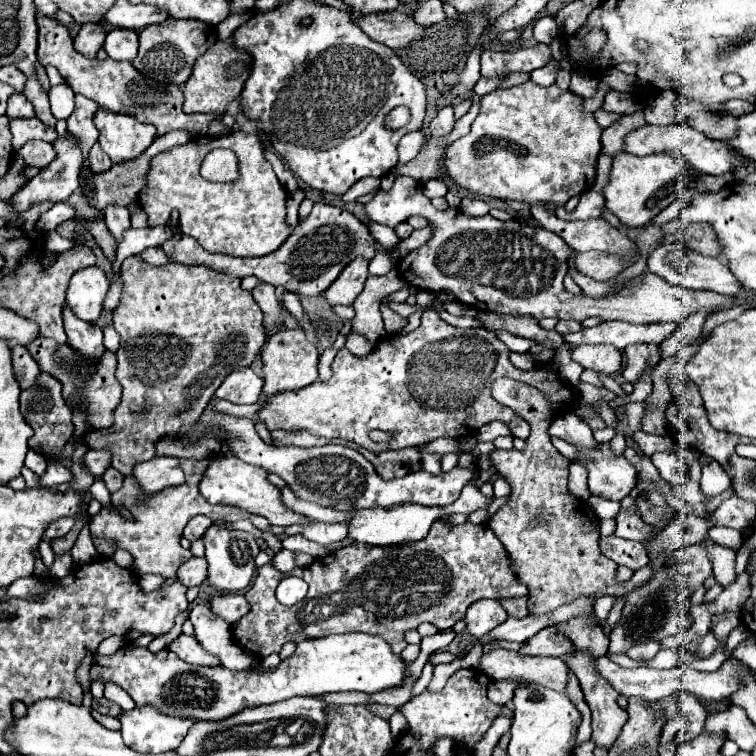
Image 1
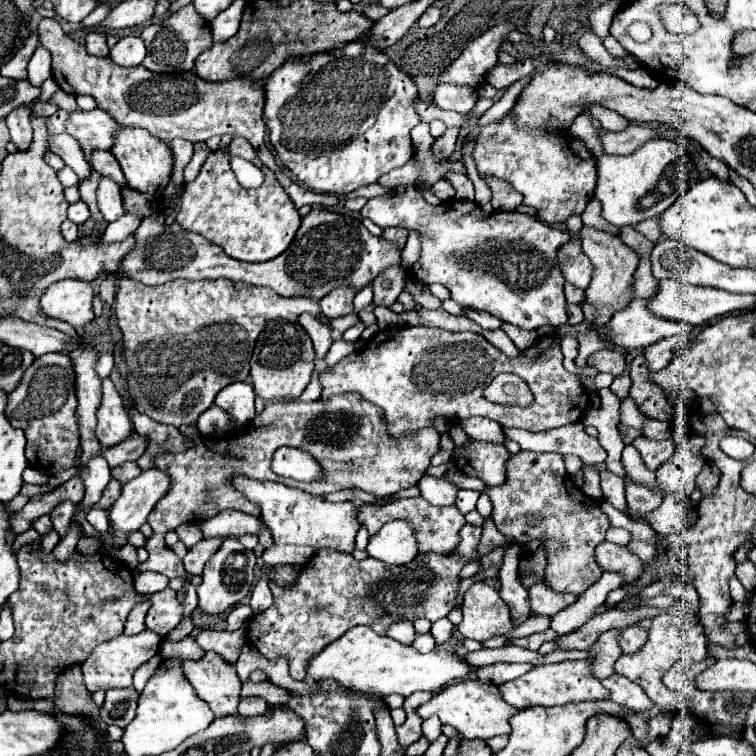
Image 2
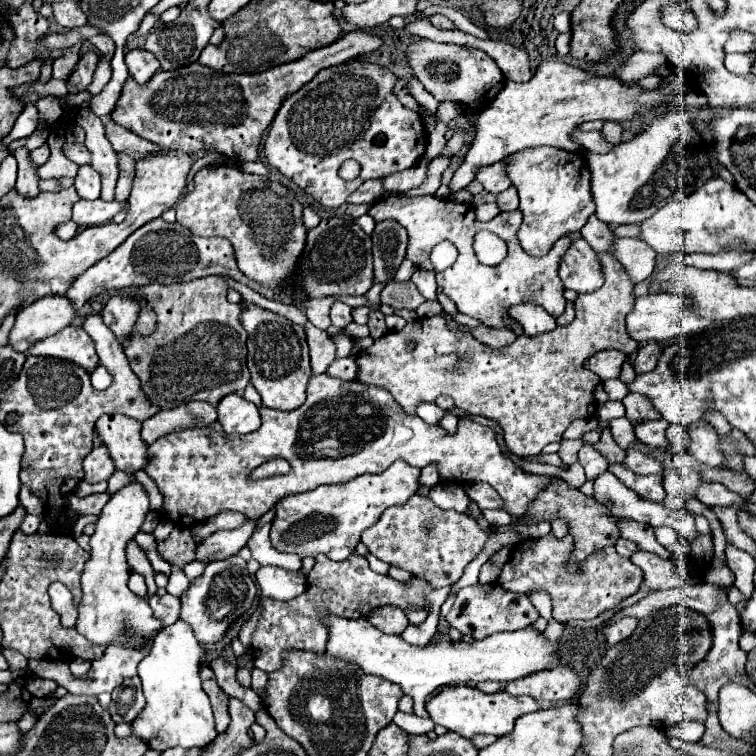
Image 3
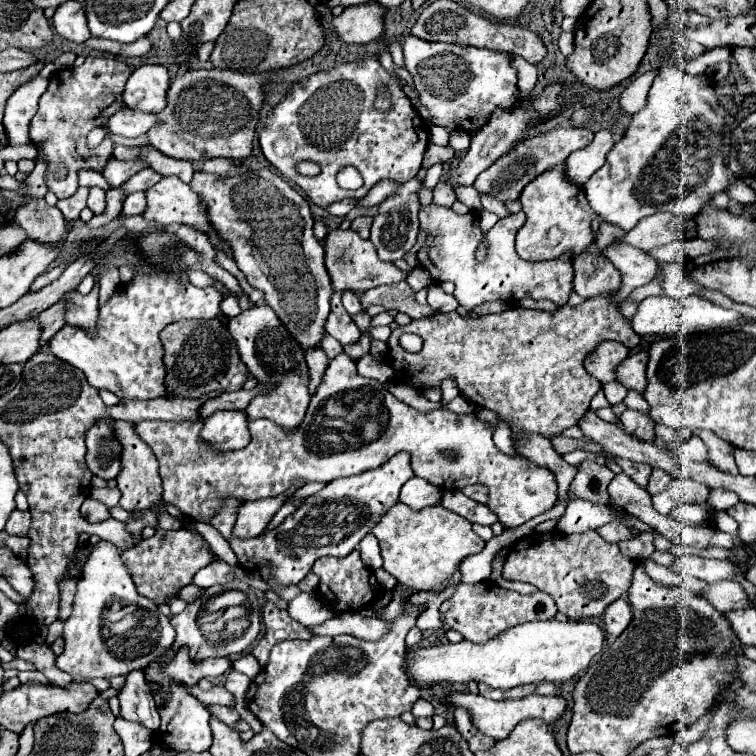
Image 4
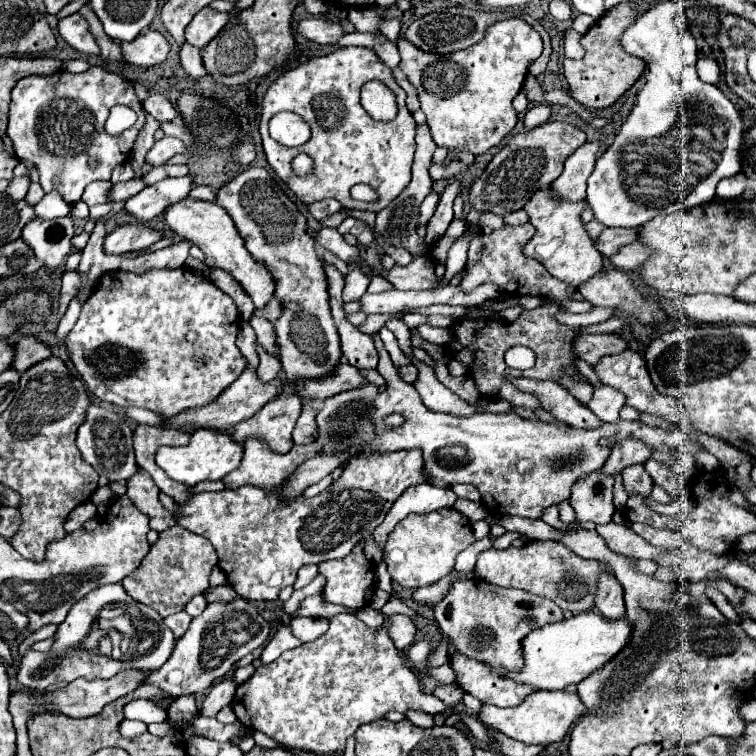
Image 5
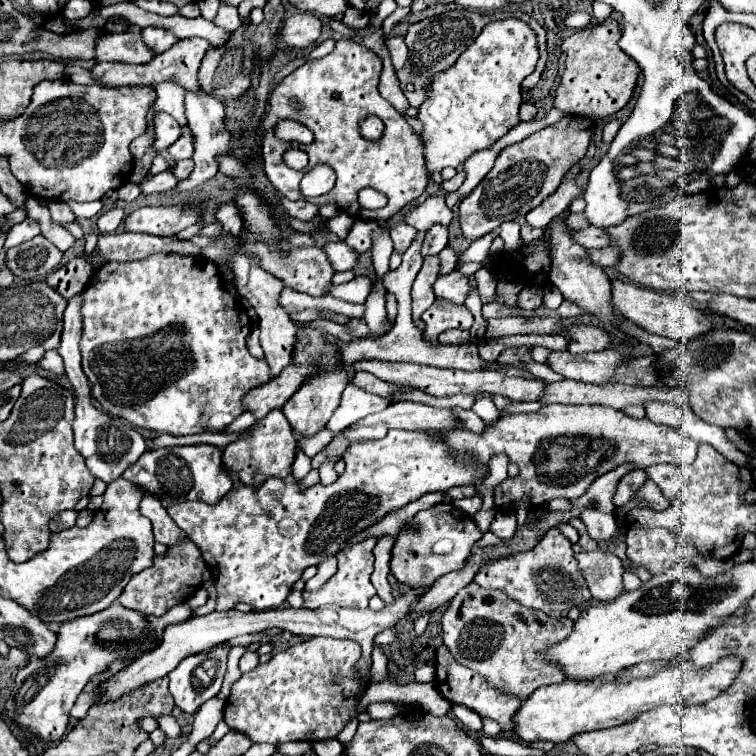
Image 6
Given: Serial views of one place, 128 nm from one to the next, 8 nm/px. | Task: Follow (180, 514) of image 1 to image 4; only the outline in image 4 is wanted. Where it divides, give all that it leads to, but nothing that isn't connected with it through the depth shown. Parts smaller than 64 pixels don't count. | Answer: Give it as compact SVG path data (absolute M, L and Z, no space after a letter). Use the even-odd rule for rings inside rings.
M336 356L318 388L318 392L310 400L310 408L300 428L294 434L286 434L270 420L254 420L252 422L252 440L244 450L238 452L210 452L206 444L200 440L202 422L140 422L134 426L134 432L148 442L160 464L162 478L162 500L174 504L182 510L186 518L198 518L200 522L208 522L212 514L222 506L224 496L236 496L244 502L272 498L286 492L292 486L294 478L302 478L304 482L332 482L334 478L360 474L372 468L382 466L388 458L398 452L412 454L414 474L428 480L430 484L442 490L458 490L470 484L484 484L488 488L488 508L500 518L506 528L516 528L530 518L550 510L556 496L556 476L552 470L534 464L526 456L508 456L500 452L492 442L492 426L480 420L474 414L454 414L446 408L436 408L432 412L420 412L396 396L392 396L380 382L364 378L358 374L350 356Z

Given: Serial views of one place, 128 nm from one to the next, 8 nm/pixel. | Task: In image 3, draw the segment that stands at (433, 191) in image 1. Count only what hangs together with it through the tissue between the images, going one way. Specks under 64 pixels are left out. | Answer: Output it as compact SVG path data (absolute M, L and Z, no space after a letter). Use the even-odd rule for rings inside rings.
M544 62L530 82L518 84L508 80L496 100L480 112L474 124L474 140L470 150L456 170L450 186L454 192L462 190L474 180L478 168L500 162L524 148L556 146L576 152L580 146L570 138L570 134L578 124L588 120L630 120L642 106L652 108L654 104L672 102L682 87L682 80L673 73L668 75L668 84L664 88L650 92L636 86L626 86L614 78L594 78L566 62Z

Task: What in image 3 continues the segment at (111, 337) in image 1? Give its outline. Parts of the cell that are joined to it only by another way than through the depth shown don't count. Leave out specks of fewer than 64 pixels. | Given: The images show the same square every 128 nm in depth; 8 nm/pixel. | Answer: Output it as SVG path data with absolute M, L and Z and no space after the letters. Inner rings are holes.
M98 366L96 370L94 370L94 374L90 374L90 378L92 378L92 386L96 388L96 390L106 390L112 382L112 376L106 372L106 368L104 366Z

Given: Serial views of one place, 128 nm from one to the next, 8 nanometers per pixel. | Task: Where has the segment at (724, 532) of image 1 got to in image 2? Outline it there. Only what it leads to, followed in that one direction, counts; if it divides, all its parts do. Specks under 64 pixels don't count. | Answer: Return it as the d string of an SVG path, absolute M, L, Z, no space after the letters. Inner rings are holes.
M632 444L625 445L622 452L622 464L624 464L626 472L628 472L636 482L650 484L652 488L660 490L660 486L658 486L658 482L656 482L656 474L654 474L654 472L650 472L650 470L646 468L646 464L642 462L640 454L634 450L634 446L632 446Z

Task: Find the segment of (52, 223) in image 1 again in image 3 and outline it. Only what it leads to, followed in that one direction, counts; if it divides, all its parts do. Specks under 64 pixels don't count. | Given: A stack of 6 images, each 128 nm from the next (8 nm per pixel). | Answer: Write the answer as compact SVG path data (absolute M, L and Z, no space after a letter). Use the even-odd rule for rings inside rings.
M80 200L74 206L72 220L78 226L98 226L110 222L118 212L122 212L128 204L126 202L104 202L104 200Z

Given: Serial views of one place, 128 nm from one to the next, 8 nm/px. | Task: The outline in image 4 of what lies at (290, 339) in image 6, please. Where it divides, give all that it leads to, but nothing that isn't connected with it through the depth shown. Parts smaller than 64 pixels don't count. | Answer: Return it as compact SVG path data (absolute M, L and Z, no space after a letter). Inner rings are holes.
M176 176L162 178L156 186L152 186L150 190L146 190L146 200L148 200L148 208L142 214L146 220L154 220L154 222L164 224L164 226L186 224L186 226L190 226L190 228L206 234L210 238L210 242L214 244L216 250L228 252L228 256L232 256L232 250L228 248L228 242L220 240L220 236L216 236L216 230L212 228L212 224L208 224L208 214L206 214L204 202L200 202L200 196L188 184L184 184L182 180L178 180Z

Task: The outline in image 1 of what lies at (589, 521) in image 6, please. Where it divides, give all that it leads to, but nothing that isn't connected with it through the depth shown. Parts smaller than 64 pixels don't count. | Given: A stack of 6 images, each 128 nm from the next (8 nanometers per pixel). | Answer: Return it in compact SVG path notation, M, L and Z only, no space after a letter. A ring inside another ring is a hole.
M568 412L564 416L556 416L552 426L548 428L550 438L560 438L566 440L568 444L574 444L584 450L598 448L598 442L592 436L592 430L584 420L580 420L574 412ZM490 422L486 426L482 426L478 432L476 432L476 440L478 442L492 442L494 438L498 436L512 436L510 428L504 424L504 422Z

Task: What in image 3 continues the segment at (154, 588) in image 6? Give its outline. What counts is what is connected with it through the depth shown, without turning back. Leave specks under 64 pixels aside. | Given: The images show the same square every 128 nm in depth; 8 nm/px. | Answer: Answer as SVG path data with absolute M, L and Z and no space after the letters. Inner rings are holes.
M176 526L166 540L156 540L156 552L164 562L174 564L180 570L196 560L196 544L192 540L192 534L188 528L180 526Z

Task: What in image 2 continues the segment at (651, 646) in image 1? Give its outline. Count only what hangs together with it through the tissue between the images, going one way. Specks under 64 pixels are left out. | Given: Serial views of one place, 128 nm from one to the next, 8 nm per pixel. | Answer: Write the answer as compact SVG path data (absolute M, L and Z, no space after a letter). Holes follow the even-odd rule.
M628 626L628 628L622 628L620 630L620 636L618 636L618 644L622 648L622 652L626 654L632 654L636 650L640 650L646 642L646 628L636 628L636 626Z

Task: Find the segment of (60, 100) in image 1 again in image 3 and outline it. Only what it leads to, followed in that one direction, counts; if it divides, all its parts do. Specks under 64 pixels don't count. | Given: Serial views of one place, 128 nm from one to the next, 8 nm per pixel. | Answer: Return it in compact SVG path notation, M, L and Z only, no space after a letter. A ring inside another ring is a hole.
M46 142L31 152L31 162L40 167L48 160L50 153L49 144Z

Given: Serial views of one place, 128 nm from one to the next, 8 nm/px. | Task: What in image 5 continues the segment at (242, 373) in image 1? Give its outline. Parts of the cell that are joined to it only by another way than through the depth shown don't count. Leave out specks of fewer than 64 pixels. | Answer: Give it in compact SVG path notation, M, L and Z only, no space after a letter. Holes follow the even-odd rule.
M198 430L190 436L190 442L186 446L158 448L154 460L168 474L168 478L172 478L180 484L186 484L188 488L194 488L196 484L200 484L204 480L212 480L212 482L222 480L228 472L238 468L242 454L244 454L244 446L236 444L230 438L230 434L214 434L212 430Z

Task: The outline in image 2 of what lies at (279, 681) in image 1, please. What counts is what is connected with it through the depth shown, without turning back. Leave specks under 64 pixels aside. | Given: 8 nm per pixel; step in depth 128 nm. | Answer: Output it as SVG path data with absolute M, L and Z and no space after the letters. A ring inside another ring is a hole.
M356 626L344 632L344 636L328 644L318 656L310 660L306 678L314 682L336 678L340 684L350 688L368 690L380 696L400 694L406 698L414 692L438 692L452 680L468 678L472 670L474 668L470 664L466 664L458 654L452 654L448 650L438 648L428 654L420 654L408 644L372 632L370 626ZM142 630L140 634L136 636L118 636L114 640L108 640L104 644L100 644L92 654L90 658L82 664L82 678L84 678L84 686L90 694L98 692L98 690L110 690L110 688L128 688L132 686L132 676L134 672L144 664L148 662L154 652L158 652L158 644L160 644L160 638L156 632L152 630Z

